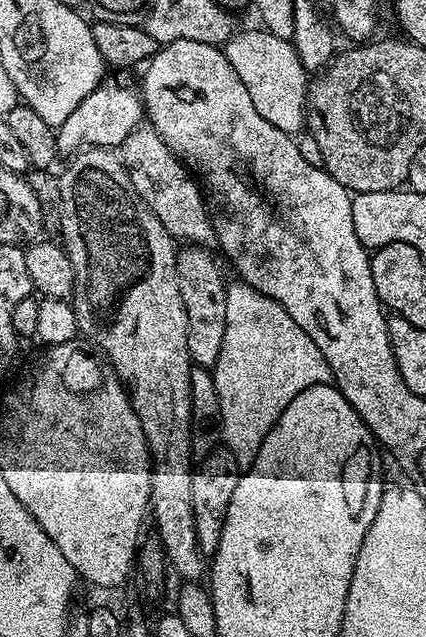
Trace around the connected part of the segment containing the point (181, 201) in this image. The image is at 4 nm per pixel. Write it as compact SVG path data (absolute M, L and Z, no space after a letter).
M151 125L134 128L118 148L118 154L124 162L134 189L138 189L142 201L151 209L154 217L162 221L173 240L183 241L188 245L208 245L208 242L213 242L214 223L211 218L208 220L209 204L201 184L194 178L193 172L168 148L166 141L158 137Z

